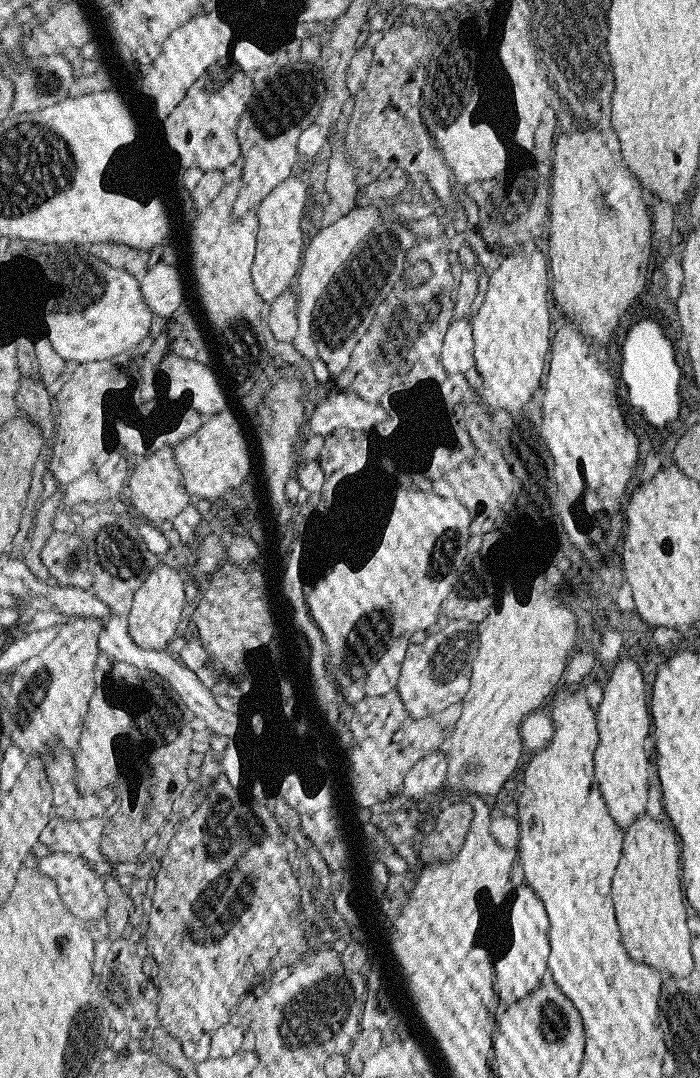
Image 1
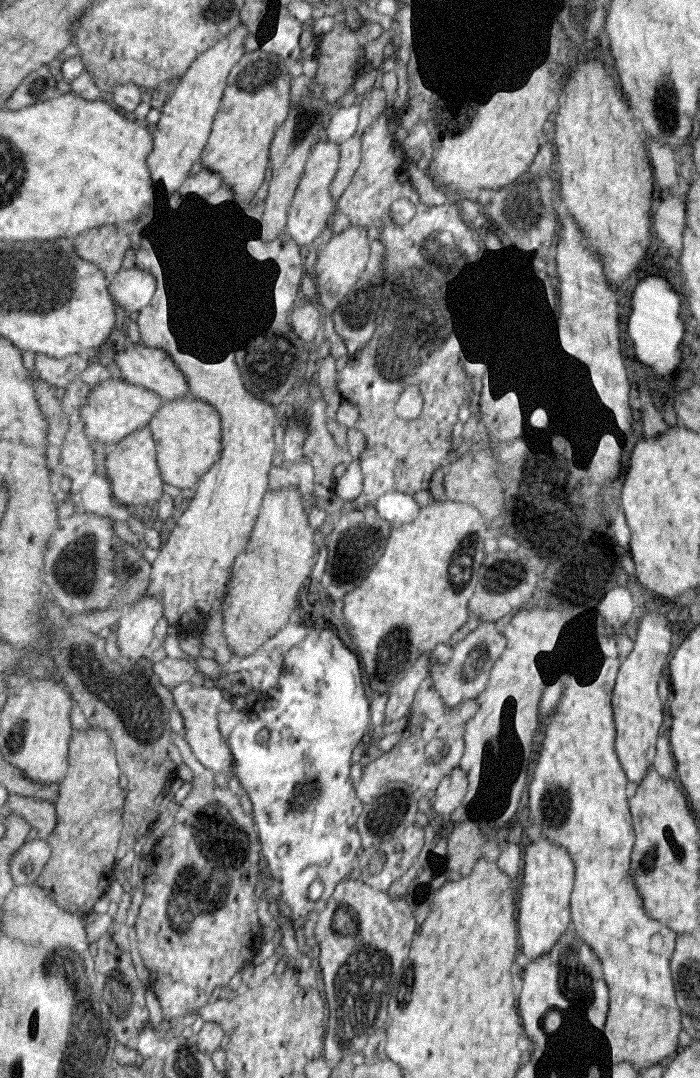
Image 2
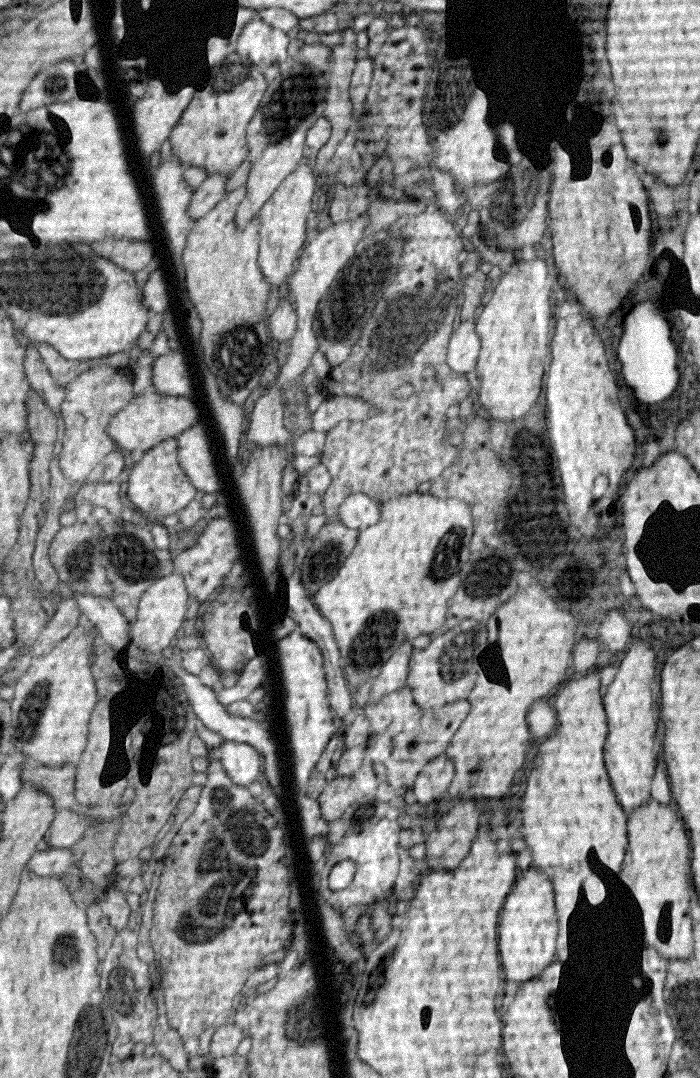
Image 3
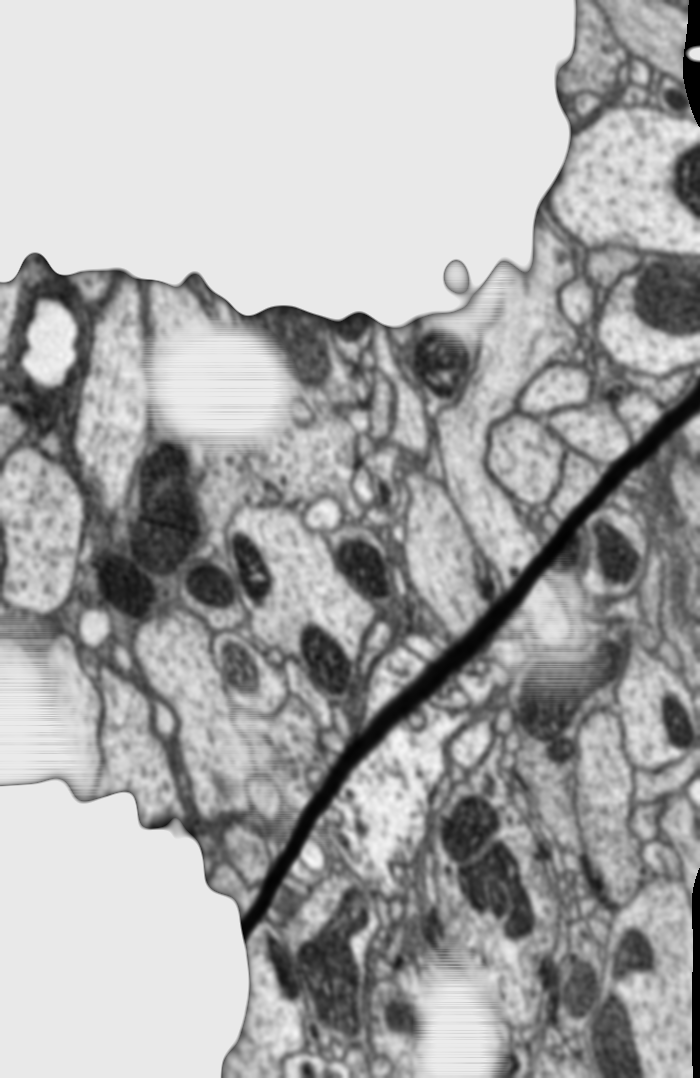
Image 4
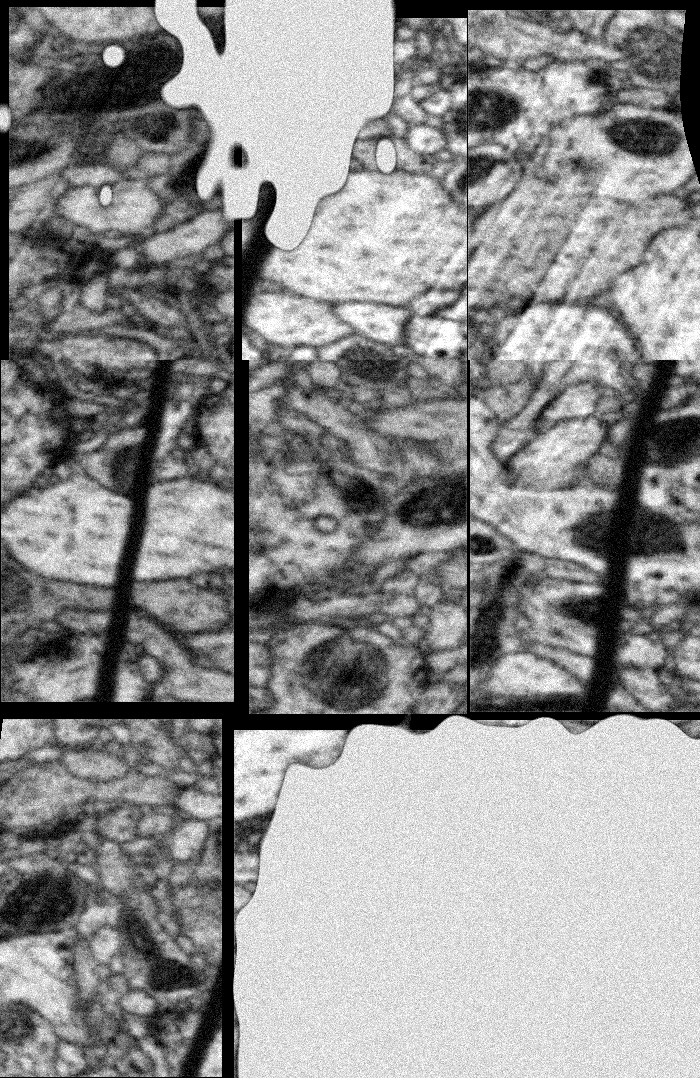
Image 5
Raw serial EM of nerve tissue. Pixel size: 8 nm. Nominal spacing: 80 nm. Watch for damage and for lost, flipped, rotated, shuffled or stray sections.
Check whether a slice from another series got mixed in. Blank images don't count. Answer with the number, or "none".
5

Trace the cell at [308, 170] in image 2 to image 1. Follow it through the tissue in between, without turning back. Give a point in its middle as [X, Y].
[279, 249]

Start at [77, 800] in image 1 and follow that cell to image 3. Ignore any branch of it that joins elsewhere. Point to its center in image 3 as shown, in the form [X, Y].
[59, 782]

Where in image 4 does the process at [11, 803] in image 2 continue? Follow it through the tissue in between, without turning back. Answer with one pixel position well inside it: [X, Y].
[644, 820]

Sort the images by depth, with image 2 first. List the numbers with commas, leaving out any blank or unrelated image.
2, 4, 3, 1

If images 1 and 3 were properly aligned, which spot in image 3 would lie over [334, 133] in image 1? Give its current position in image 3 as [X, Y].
[339, 130]

